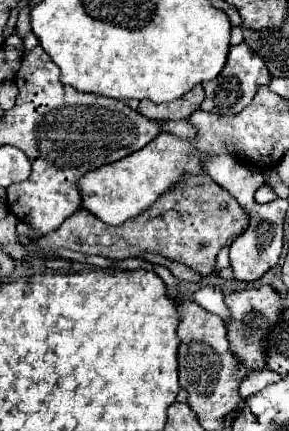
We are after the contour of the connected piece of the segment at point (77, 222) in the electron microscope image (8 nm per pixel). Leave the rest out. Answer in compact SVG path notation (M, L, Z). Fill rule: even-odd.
M184 173L180 183L188 183L188 191L178 191L184 189L184 185L176 187L176 191L166 191L156 205L118 227L106 225L92 213L78 209L56 231L40 237L34 245L38 249L64 247L86 255L104 255L108 259L128 259L142 251L150 251L184 263L200 275L210 275L220 249L228 243L228 239L240 235L248 227L248 217L242 205L208 173Z

